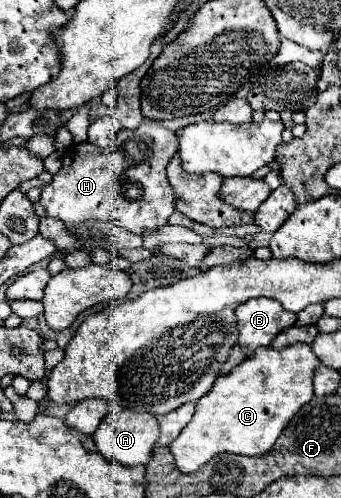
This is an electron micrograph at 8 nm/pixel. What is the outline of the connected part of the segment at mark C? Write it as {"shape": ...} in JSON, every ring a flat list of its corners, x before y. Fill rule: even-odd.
{"shape":[[309,343,285,349,261,347,229,375,219,377,213,389,197,403,193,419,171,443,175,461,183,473,197,471,215,455,229,451,237,455,265,455,291,421,291,417,313,397,313,375,321,365]]}

